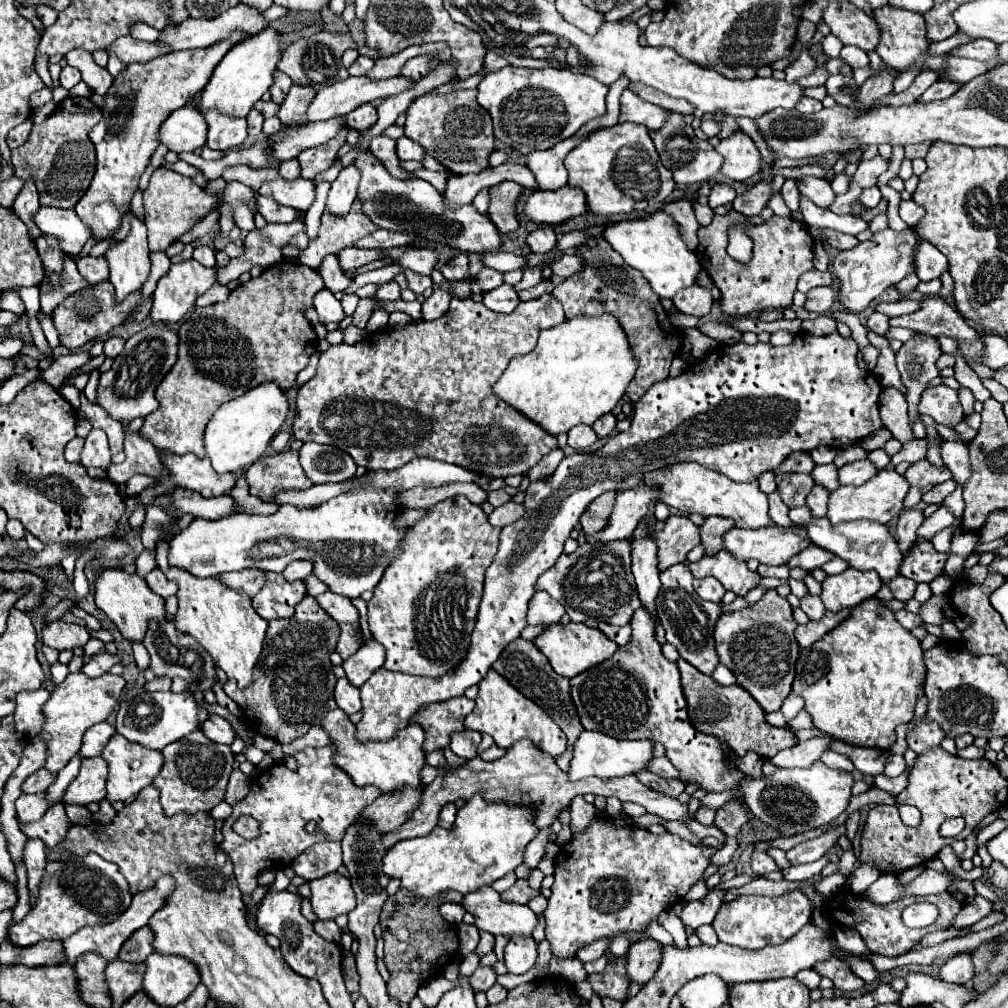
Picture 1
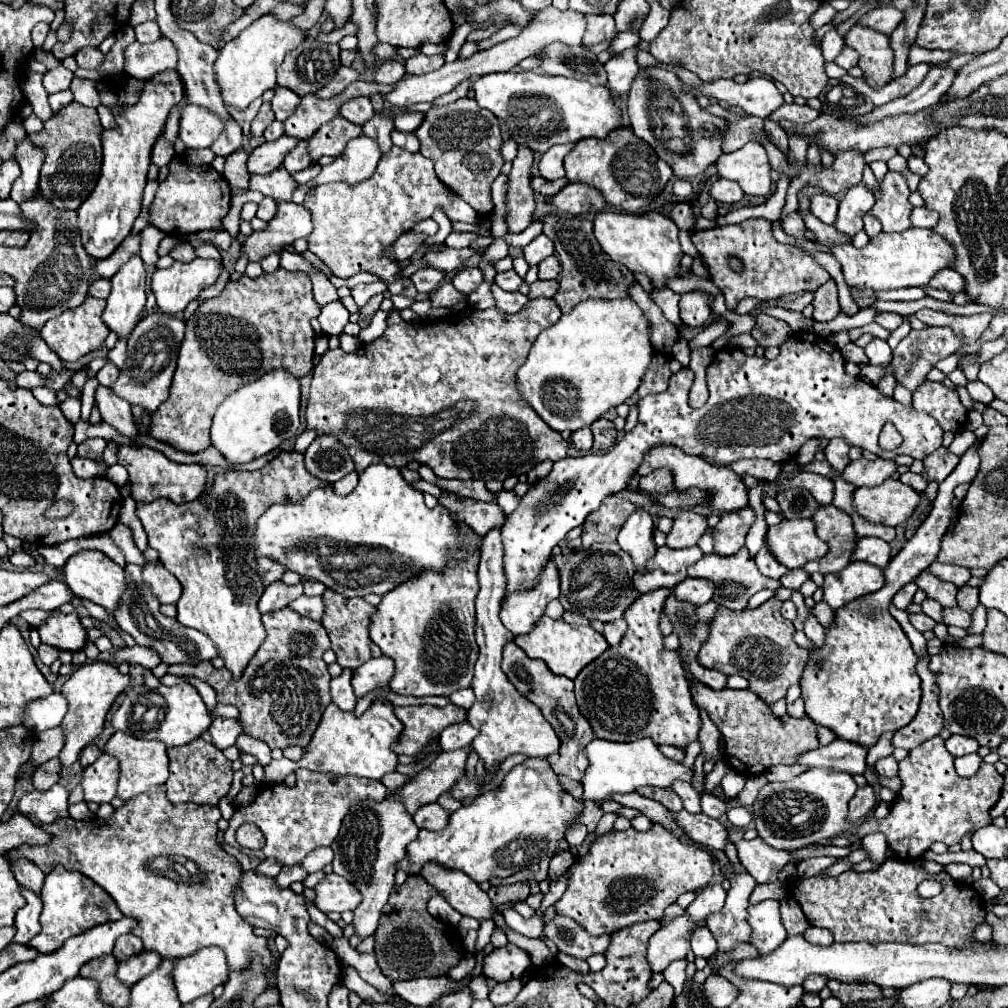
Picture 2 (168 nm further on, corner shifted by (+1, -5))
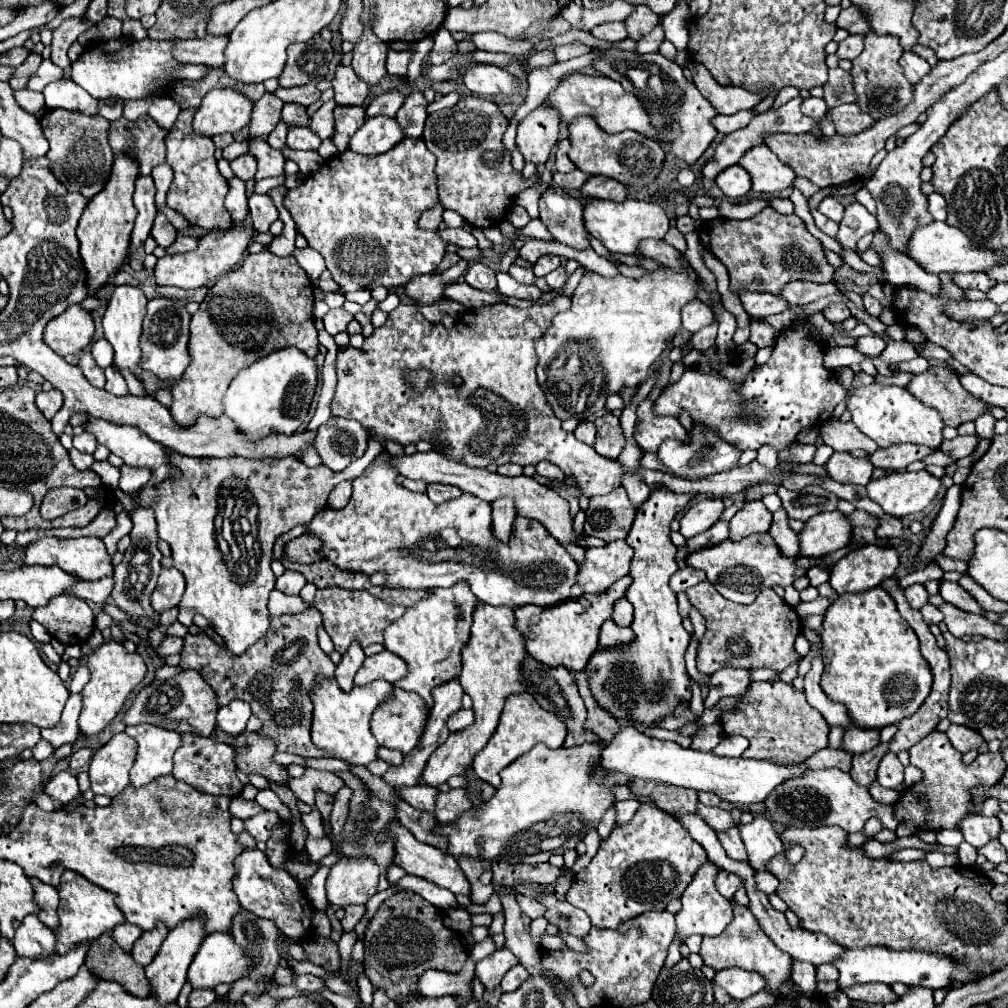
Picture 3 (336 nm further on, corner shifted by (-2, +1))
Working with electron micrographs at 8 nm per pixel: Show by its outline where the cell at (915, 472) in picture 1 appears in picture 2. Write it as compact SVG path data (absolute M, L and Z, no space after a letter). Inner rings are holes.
M940 447L936 449L932 455L928 455L924 459L924 471L922 471L922 477L926 481L936 481L936 483L942 483L958 465L958 457L952 455L946 447Z

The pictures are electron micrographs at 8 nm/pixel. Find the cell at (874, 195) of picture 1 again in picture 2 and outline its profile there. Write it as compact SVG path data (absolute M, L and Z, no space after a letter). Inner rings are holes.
M870 211L864 215L864 229L866 229L866 233L868 233L870 237L874 237L874 235L878 235L878 233L882 231L880 221L878 221Z

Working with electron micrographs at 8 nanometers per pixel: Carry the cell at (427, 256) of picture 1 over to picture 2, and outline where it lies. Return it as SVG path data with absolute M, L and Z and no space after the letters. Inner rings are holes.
M444 247L444 249L438 249L438 251L428 251L424 255L424 261L428 267L434 267L434 269L440 269L444 273L448 271L454 271L458 267L462 267L462 263L472 255L472 249L450 249L450 247Z

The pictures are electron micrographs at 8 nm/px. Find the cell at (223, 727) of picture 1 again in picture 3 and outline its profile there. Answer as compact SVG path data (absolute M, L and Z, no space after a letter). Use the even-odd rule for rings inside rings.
M233 699L229 705L219 707L217 713L217 725L225 733L241 733L249 719L249 703L241 699Z

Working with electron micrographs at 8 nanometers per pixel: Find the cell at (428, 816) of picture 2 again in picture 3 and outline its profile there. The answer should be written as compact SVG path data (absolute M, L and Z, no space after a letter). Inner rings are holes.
M413 785L413 787L399 787L397 793L409 805L413 805L421 811L433 811L435 809L435 797L439 791L435 787L427 787L427 785Z

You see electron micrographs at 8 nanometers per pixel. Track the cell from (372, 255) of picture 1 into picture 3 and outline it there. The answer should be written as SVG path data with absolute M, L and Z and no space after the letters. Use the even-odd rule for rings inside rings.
M441 203L433 205L431 209L427 209L427 211L421 215L421 219L419 219L421 229L437 231L437 227L439 227L439 223L441 223L441 213L443 213L443 205L441 205Z

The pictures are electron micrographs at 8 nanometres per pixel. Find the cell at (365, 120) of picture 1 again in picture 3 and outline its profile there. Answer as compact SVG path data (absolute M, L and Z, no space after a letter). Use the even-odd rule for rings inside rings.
M339 65L331 81L337 105L363 105L369 95L369 85L355 77L351 67Z

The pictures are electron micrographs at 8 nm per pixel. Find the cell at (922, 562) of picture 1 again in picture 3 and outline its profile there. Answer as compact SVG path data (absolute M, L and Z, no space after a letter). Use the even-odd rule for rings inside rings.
M941 581L941 597L955 605L961 611L969 611L969 613L977 613L983 615L985 609L959 585L959 583L949 583L949 581Z

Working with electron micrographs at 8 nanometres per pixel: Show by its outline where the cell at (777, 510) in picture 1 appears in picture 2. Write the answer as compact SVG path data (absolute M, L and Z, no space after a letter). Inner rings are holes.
M800 471L794 477L784 479L780 483L780 493L788 491L788 489L796 489L796 487L808 489L820 505L829 505L832 503L834 483L832 483L832 479L828 479L824 475L810 473L810 471Z

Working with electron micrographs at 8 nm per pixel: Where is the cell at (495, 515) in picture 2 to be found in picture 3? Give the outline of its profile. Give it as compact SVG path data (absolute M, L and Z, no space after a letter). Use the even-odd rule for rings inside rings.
M429 483L427 485L427 495L433 503L445 503L449 499L457 499L461 495L461 489L453 485L441 485L441 483Z

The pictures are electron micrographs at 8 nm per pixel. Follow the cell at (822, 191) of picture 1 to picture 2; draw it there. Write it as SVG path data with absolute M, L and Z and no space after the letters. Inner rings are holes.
M818 193L812 199L812 215L816 215L822 223L832 225L836 221L836 211L838 211L838 201L828 195L828 193Z

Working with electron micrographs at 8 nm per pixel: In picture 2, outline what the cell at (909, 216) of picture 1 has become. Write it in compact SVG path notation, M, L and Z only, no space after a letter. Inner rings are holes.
M918 207L918 209L912 209L910 221L912 221L912 227L934 227L938 223L938 213L926 207Z

